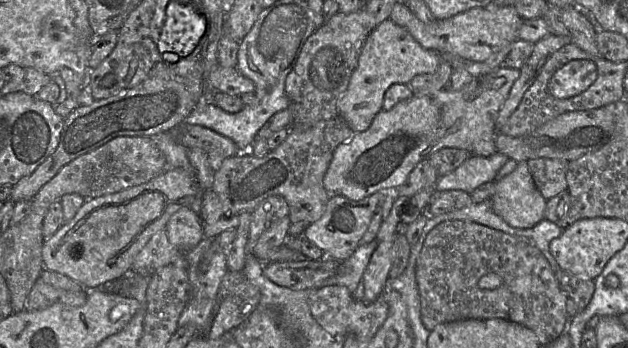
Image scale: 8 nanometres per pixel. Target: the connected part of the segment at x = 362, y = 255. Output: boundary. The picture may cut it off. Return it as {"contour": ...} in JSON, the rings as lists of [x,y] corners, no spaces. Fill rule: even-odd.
{"contour":[[[377,239],[366,244],[359,244],[354,253],[340,263],[336,274],[323,281],[323,287],[343,285],[346,286],[354,296],[354,292],[362,280],[363,274],[377,245]]]}

